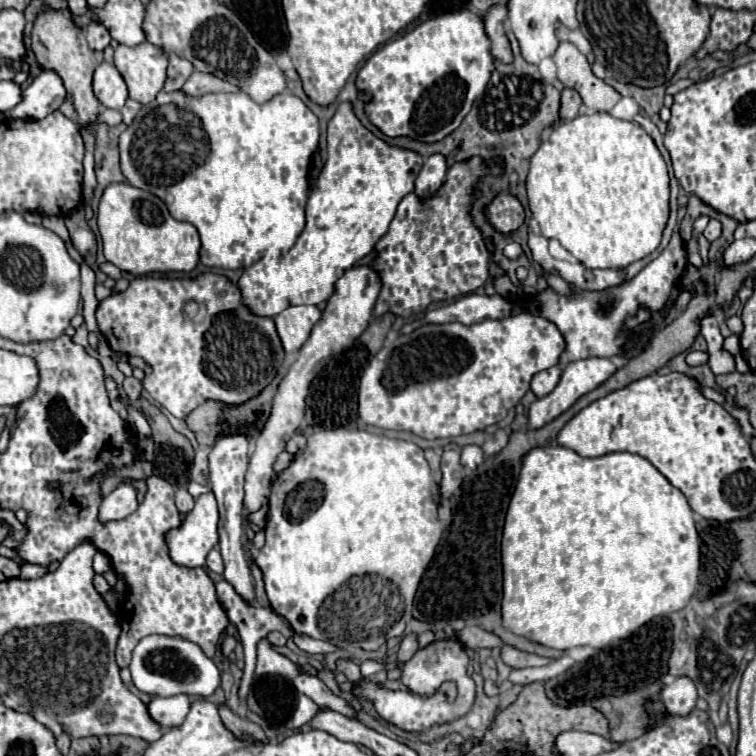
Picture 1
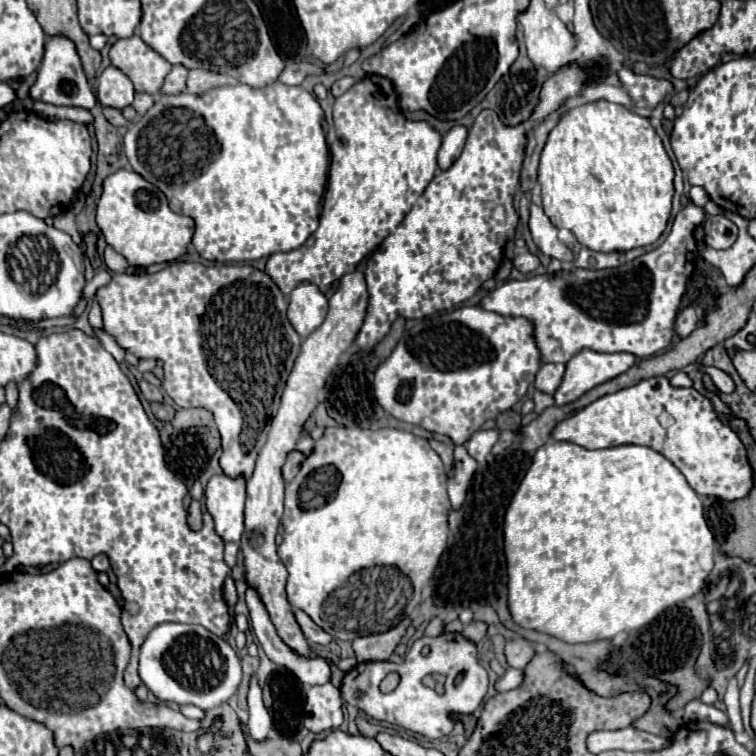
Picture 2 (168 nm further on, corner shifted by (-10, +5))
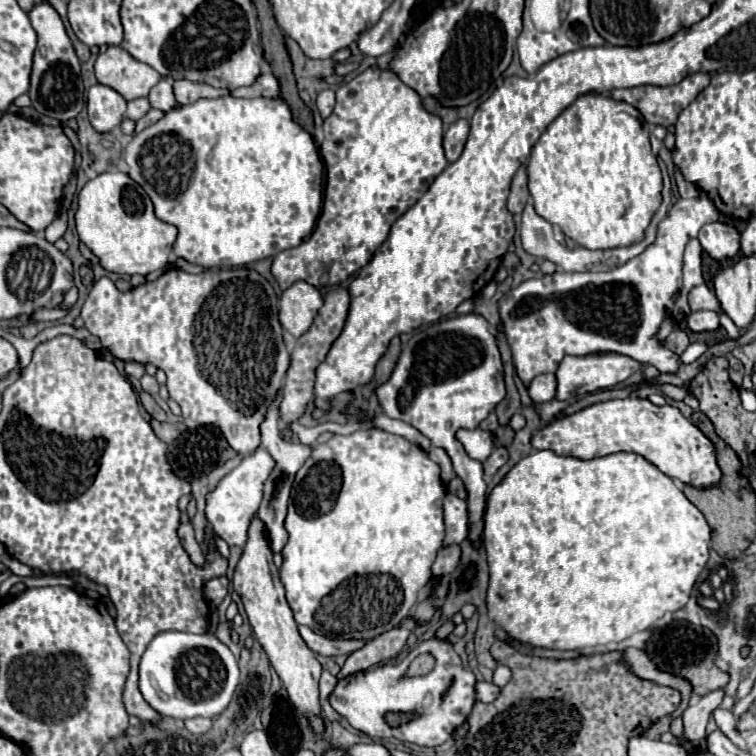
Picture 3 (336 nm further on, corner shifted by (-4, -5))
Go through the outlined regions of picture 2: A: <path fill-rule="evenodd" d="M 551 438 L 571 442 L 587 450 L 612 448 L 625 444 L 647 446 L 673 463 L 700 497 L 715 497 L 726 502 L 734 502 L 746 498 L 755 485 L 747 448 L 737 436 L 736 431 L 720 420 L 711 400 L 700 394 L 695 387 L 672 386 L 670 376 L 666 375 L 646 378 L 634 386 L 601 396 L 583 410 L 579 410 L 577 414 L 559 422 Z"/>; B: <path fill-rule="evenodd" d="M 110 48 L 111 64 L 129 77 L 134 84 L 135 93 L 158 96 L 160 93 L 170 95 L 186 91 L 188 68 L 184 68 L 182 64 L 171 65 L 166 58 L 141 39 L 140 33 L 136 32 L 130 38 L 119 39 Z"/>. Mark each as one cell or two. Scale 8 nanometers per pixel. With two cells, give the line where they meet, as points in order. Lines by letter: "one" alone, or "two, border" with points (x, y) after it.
A: one
B: two, border (172, 65), (164, 77), (160, 88), (161, 92)

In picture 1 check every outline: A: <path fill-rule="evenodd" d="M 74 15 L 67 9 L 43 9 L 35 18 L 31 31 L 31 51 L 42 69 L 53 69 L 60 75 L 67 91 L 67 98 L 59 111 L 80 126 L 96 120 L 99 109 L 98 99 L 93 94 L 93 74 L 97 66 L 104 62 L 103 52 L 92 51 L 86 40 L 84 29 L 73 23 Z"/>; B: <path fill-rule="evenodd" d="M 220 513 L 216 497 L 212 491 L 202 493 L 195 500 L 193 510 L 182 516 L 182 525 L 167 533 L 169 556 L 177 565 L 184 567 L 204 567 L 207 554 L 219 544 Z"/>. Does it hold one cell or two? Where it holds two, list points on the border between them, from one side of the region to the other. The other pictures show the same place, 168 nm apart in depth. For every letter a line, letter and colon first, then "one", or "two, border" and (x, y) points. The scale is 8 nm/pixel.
A: one
B: one

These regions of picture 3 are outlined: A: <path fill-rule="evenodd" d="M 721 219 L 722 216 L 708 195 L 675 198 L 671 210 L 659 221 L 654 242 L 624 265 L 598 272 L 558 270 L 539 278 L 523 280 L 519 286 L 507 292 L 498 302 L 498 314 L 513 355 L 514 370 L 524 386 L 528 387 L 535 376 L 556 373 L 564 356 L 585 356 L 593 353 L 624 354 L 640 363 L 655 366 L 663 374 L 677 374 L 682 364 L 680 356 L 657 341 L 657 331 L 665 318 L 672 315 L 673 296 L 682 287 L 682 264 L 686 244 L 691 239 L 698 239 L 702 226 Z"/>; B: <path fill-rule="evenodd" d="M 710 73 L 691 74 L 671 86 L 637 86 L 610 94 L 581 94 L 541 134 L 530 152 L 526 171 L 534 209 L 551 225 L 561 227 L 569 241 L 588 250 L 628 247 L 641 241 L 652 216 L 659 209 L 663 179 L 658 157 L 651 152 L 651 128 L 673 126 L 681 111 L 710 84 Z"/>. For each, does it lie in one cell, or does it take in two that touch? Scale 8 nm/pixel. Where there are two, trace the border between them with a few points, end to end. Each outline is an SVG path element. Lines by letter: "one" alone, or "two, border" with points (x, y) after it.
A: one
B: two, border (610, 94), (615, 99), (630, 103), (640, 113), (650, 128)

